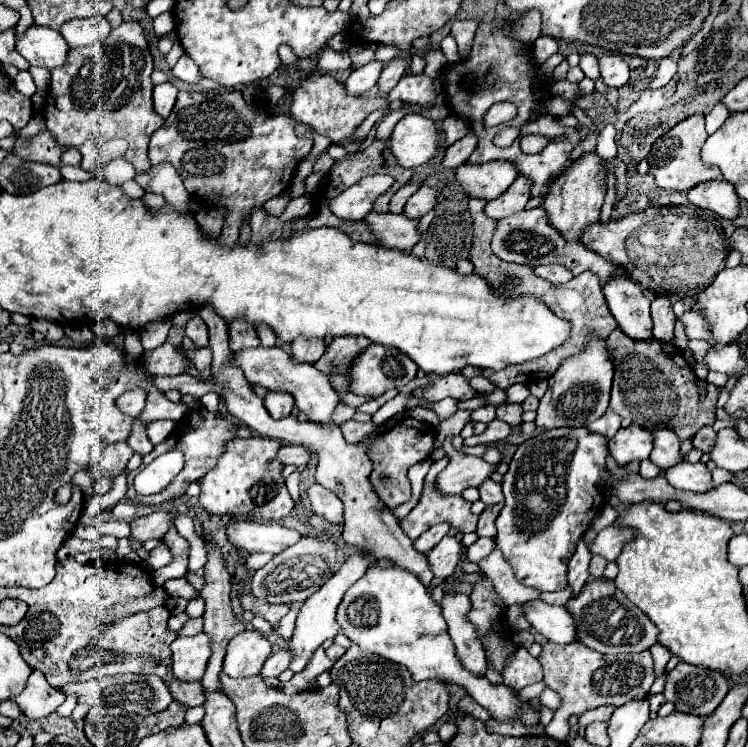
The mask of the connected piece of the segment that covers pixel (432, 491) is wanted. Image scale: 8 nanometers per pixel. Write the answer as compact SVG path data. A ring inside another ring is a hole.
M441 459L441 461L435 461L425 477L425 487L423 487L423 493L421 493L421 499L419 503L413 507L413 511L401 521L401 529L415 541L421 533L425 533L429 527L437 525L437 523L449 523L451 527L459 527L461 533L469 533L469 531L475 531L477 529L477 515L471 513L471 503L465 501L461 495L441 495L433 483L435 483L435 477L447 467L449 459Z

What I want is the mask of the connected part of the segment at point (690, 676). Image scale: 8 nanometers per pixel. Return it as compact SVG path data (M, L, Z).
M681 661L673 671L667 673L663 695L667 701L673 701L681 713L709 717L723 701L727 691L729 679L721 671Z

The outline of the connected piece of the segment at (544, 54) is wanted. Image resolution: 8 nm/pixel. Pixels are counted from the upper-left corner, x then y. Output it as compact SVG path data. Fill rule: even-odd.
M540 36L533 44L534 57L538 63L544 63L551 55L557 53L559 45L556 39Z

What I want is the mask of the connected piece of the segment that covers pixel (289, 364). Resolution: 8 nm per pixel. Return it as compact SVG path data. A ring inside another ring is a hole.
M255 347L255 349L247 349L247 351L243 349L233 355L233 363L243 369L249 383L253 383L253 385L261 383L265 389L273 389L273 391L281 389L281 391L291 393L295 397L297 409L307 413L309 421L333 423L331 415L333 415L333 409L335 409L339 397L333 391L333 387L329 387L329 377L321 375L321 371L317 371L313 367L313 363L297 363L281 347Z

